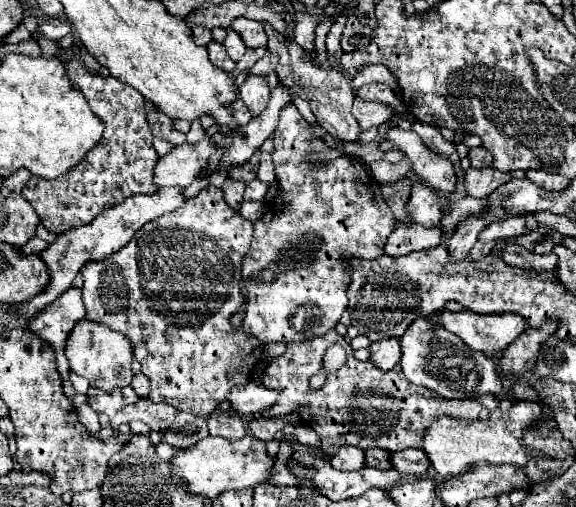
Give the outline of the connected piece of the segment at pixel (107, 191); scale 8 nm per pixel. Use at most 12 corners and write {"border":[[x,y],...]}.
{"border":[[67,60],[105,120],[79,170],[31,176],[23,198],[53,234],[153,194],[145,98]]}

